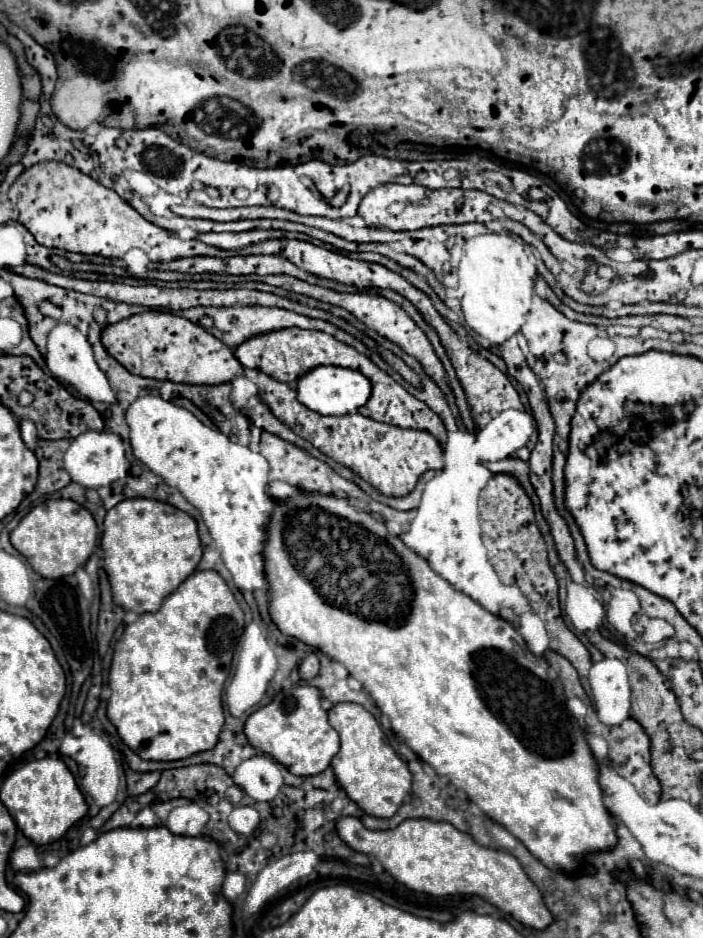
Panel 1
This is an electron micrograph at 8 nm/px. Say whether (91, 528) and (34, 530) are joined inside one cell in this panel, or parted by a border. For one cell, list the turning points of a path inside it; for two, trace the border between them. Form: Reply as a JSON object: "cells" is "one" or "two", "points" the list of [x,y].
{"cells":"one","points":[[77,519]]}

